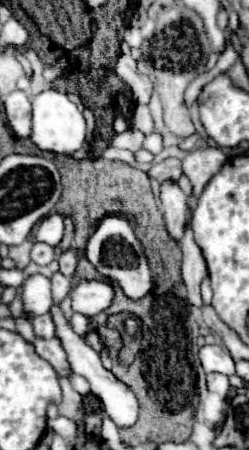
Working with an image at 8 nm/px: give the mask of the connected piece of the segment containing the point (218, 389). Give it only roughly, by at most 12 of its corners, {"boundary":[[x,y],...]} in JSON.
{"boundary":[[210,373],[208,389],[226,397],[230,383],[226,375]]}

